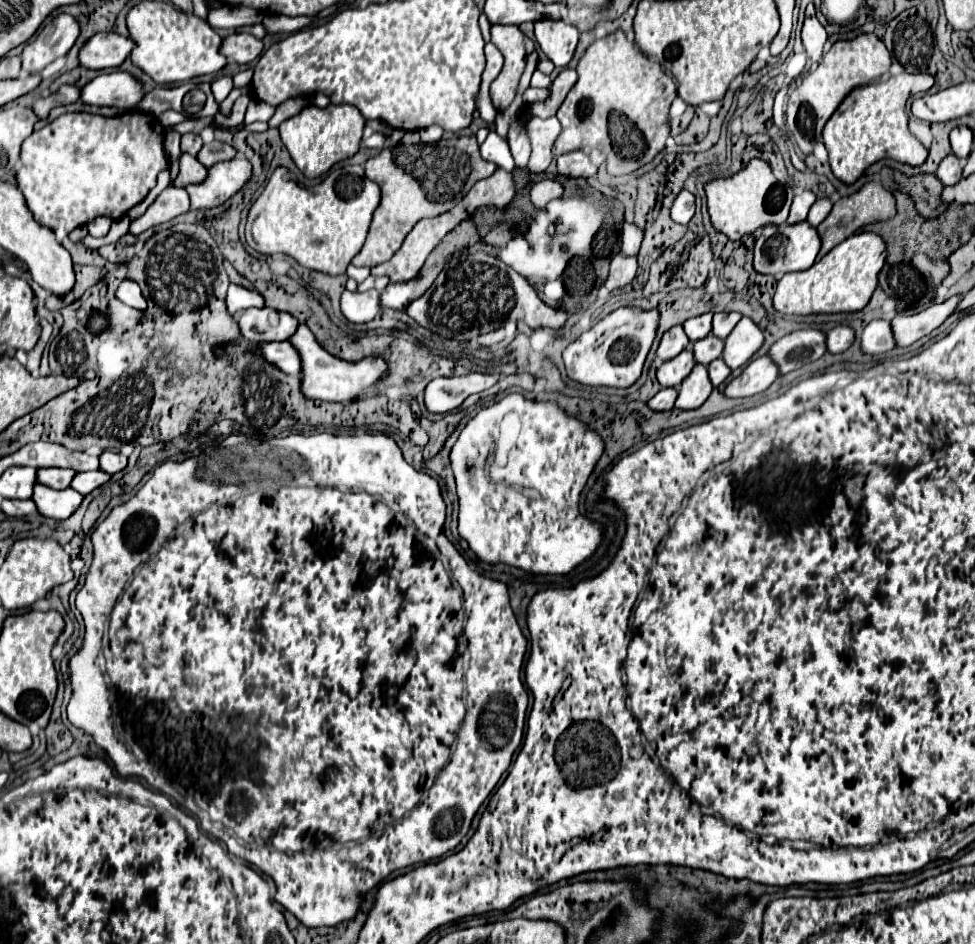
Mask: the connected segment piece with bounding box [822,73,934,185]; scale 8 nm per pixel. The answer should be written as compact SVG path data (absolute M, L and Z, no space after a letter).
M902 73L888 81L870 83L854 89L834 111L824 127L824 145L830 153L832 173L842 183L854 183L872 163L888 157L906 165L922 165L928 157L928 149L912 137L908 131L908 115L904 111L912 93L928 91L934 85L934 77L928 73Z

